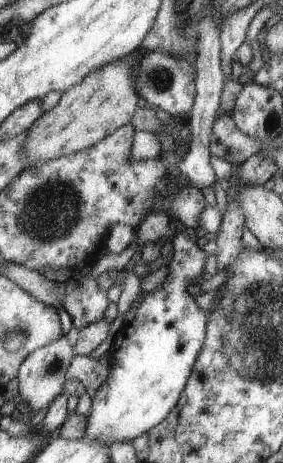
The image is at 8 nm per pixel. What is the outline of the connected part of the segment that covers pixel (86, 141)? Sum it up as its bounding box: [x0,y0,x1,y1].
[23,60,140,170]

